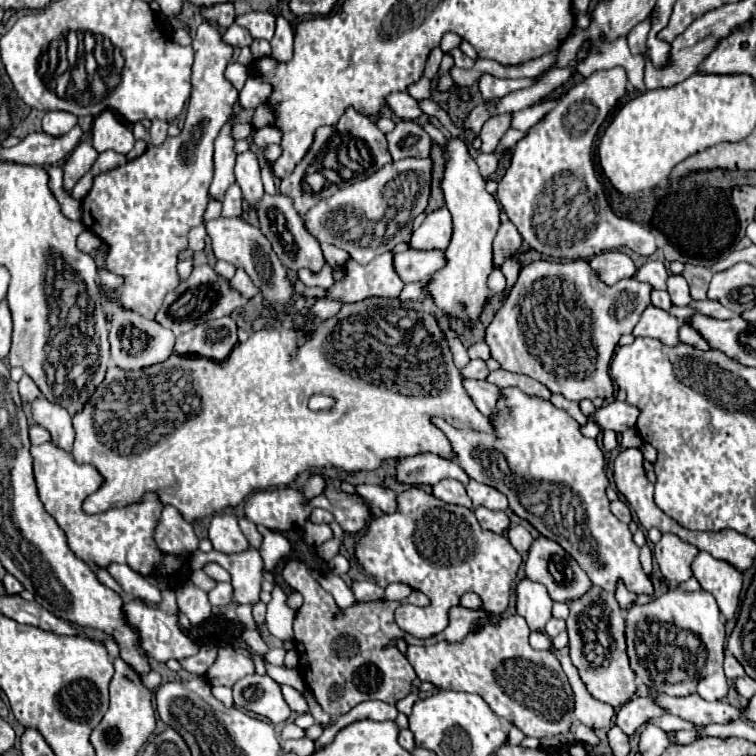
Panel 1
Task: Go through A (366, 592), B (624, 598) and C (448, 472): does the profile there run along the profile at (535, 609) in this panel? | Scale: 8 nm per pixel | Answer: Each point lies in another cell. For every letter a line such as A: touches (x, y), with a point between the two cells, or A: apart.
A: apart
B: apart
C: apart

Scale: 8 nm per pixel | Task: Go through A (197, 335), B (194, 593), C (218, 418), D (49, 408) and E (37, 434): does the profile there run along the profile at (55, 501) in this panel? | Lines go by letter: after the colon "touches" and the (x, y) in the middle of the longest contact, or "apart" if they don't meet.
A: apart
B: touches (181, 584)
C: touches (103, 485)
D: touches (60, 447)
E: touches (41, 443)

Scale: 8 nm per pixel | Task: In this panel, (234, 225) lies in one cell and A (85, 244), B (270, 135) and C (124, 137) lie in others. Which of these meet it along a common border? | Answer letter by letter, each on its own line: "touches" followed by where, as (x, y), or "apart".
A: apart
B: apart
C: apart

